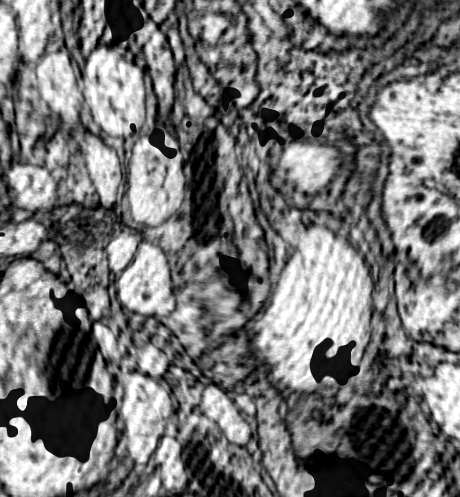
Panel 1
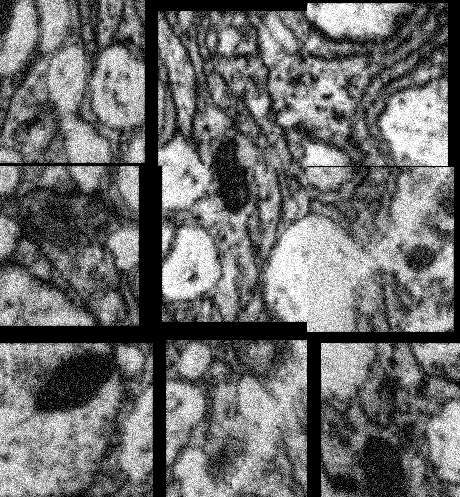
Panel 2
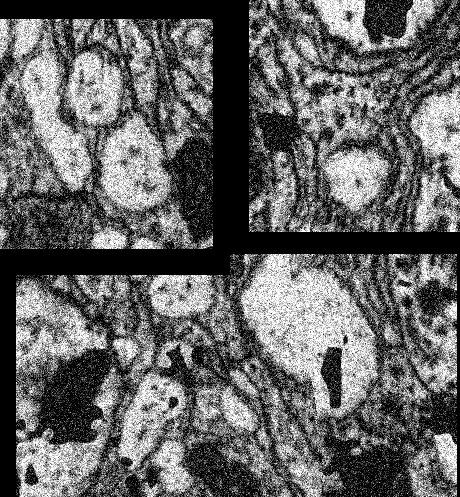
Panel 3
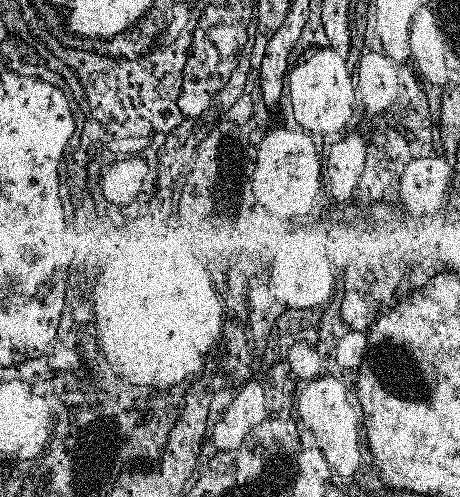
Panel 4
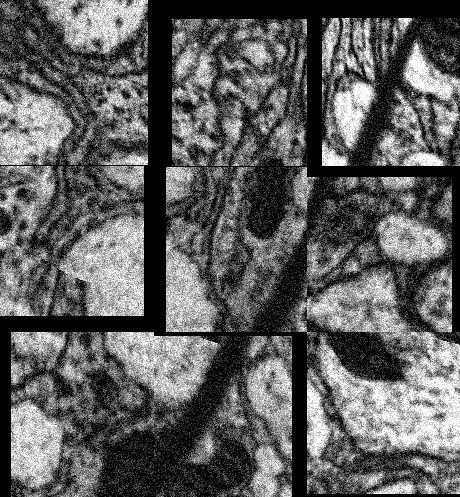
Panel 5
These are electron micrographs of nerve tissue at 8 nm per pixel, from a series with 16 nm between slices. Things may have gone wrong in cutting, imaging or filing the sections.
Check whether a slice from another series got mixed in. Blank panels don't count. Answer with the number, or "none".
none

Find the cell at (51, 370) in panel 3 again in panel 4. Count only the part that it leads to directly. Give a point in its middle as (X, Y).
(439, 403)

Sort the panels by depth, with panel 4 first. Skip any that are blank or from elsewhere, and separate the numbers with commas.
4, 1, 2, 5, 3

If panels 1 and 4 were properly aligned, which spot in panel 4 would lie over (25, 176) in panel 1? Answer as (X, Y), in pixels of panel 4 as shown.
(433, 170)

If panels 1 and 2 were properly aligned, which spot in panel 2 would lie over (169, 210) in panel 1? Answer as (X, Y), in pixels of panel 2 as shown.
(199, 192)

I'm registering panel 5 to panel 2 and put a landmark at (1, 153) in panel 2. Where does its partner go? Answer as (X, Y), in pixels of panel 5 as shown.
(421, 155)

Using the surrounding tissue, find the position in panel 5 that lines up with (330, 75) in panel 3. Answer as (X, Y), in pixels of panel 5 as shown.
(141, 77)

